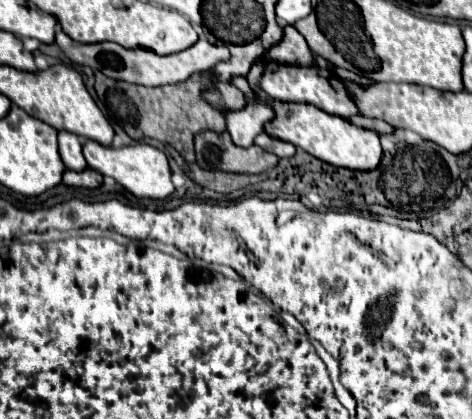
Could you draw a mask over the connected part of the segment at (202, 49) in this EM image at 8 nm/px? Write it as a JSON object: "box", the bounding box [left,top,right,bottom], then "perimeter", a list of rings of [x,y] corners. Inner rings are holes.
{"box":[56,26,230,86],"perimeter":[[[58,26],[56,28],[56,44],[64,50],[64,54],[82,66],[90,66],[92,70],[100,70],[110,78],[118,78],[124,82],[132,82],[132,84],[140,84],[140,86],[164,86],[164,84],[178,84],[188,80],[194,72],[202,72],[202,70],[210,70],[214,68],[214,64],[218,60],[228,60],[230,52],[228,48],[222,46],[214,46],[210,44],[206,38],[198,40],[194,46],[190,46],[188,50],[170,54],[170,56],[158,56],[152,50],[144,50],[144,48],[132,48],[126,50],[120,44],[114,42],[100,42],[100,44],[74,44]]]}

